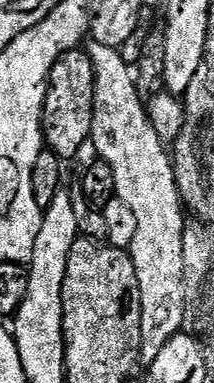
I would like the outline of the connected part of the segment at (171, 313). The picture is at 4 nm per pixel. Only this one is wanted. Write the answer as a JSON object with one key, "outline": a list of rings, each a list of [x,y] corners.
{"outline":[[[92,41],[86,47],[95,73],[93,92],[93,128],[90,145],[100,159],[113,168],[115,197],[125,200],[137,216],[137,236],[129,251],[141,292],[141,358],[150,364],[174,334],[183,329],[186,312],[183,269],[183,230],[185,206],[175,182],[172,155],[154,131],[147,107],[137,94],[132,63],[122,59],[120,51]]]}

